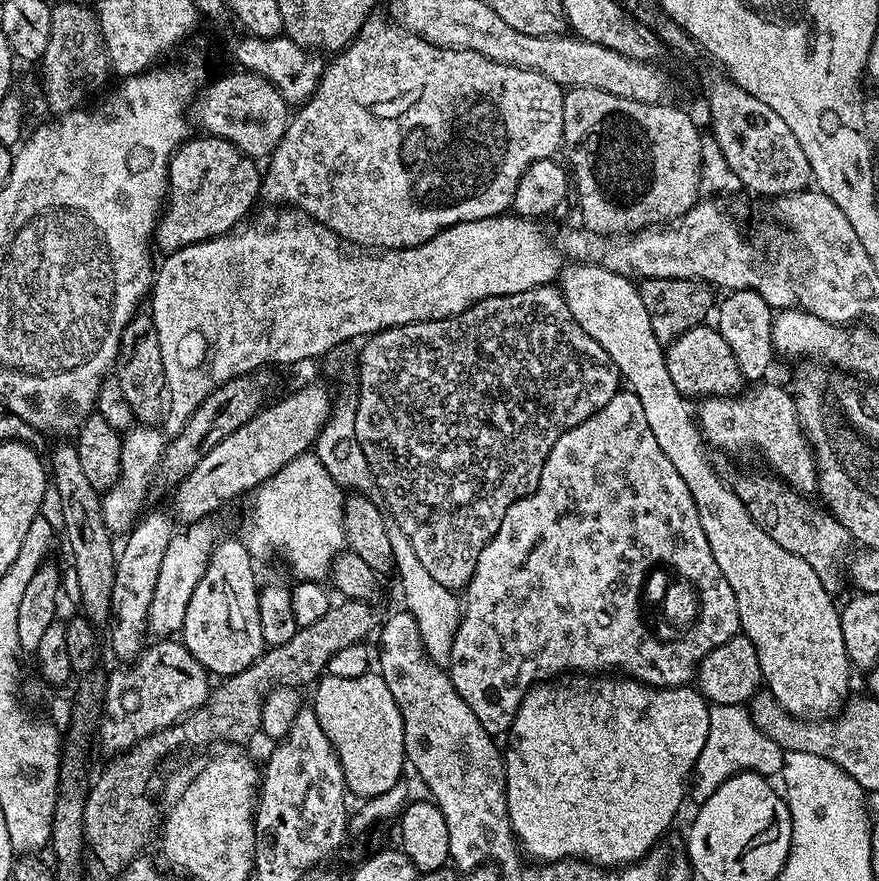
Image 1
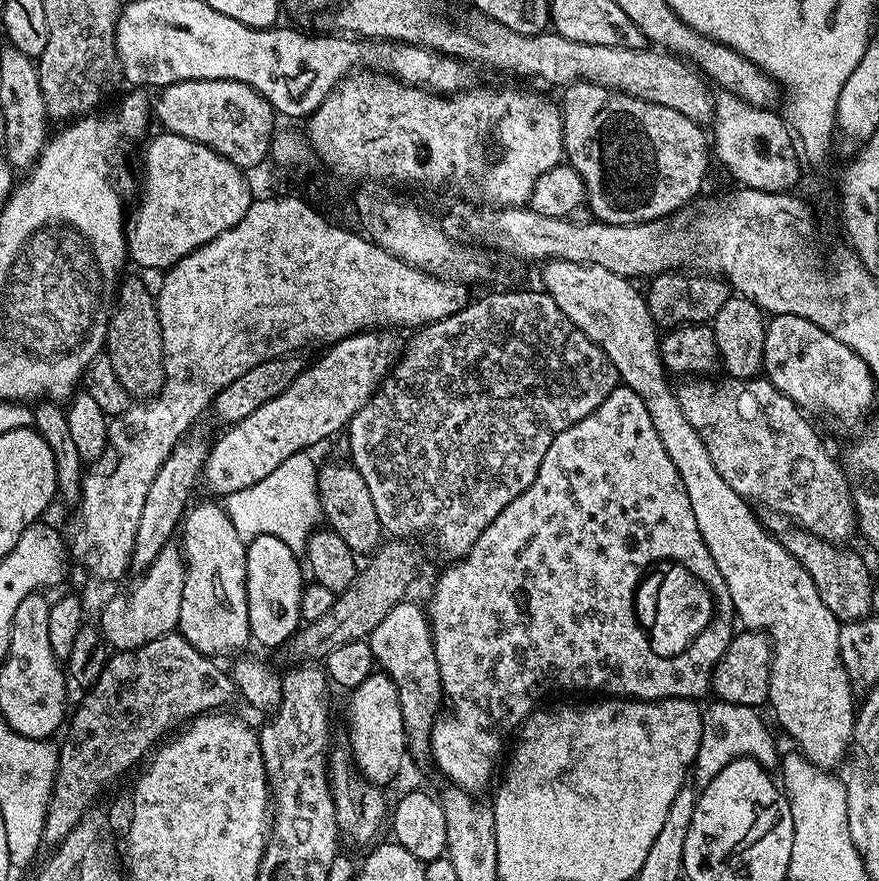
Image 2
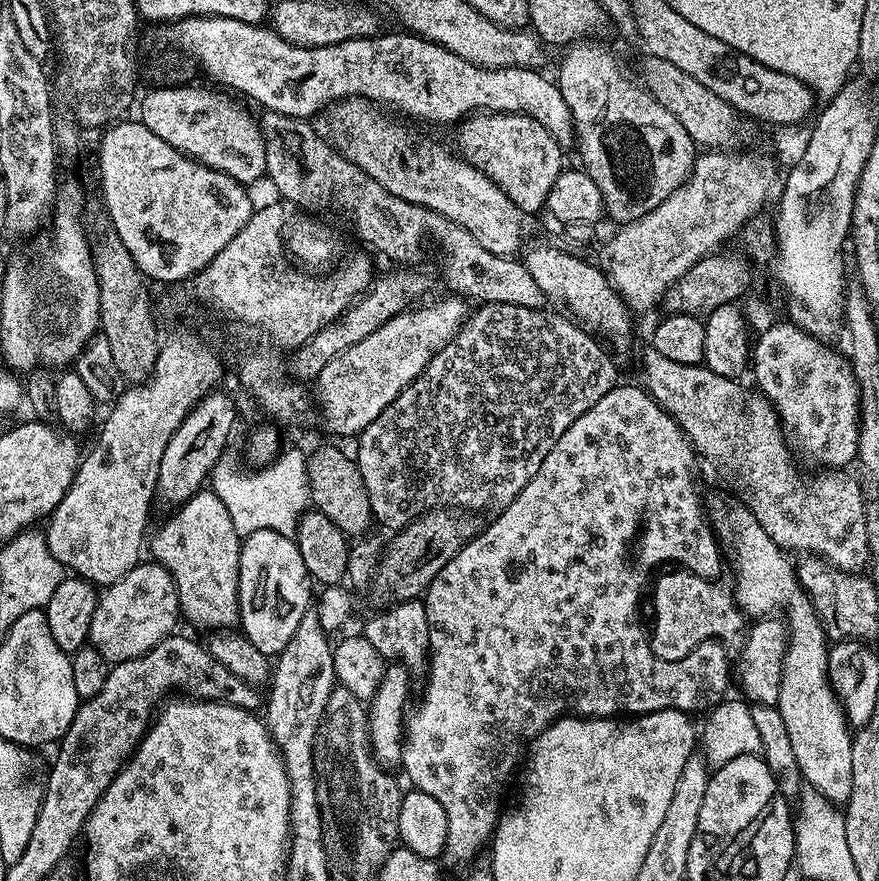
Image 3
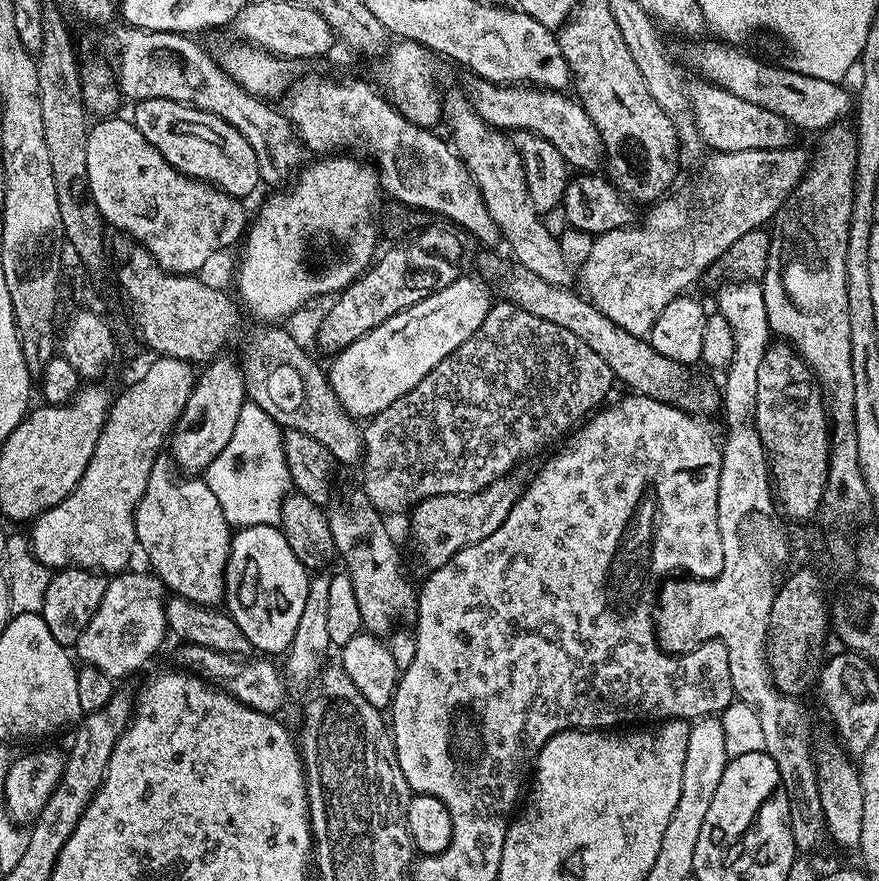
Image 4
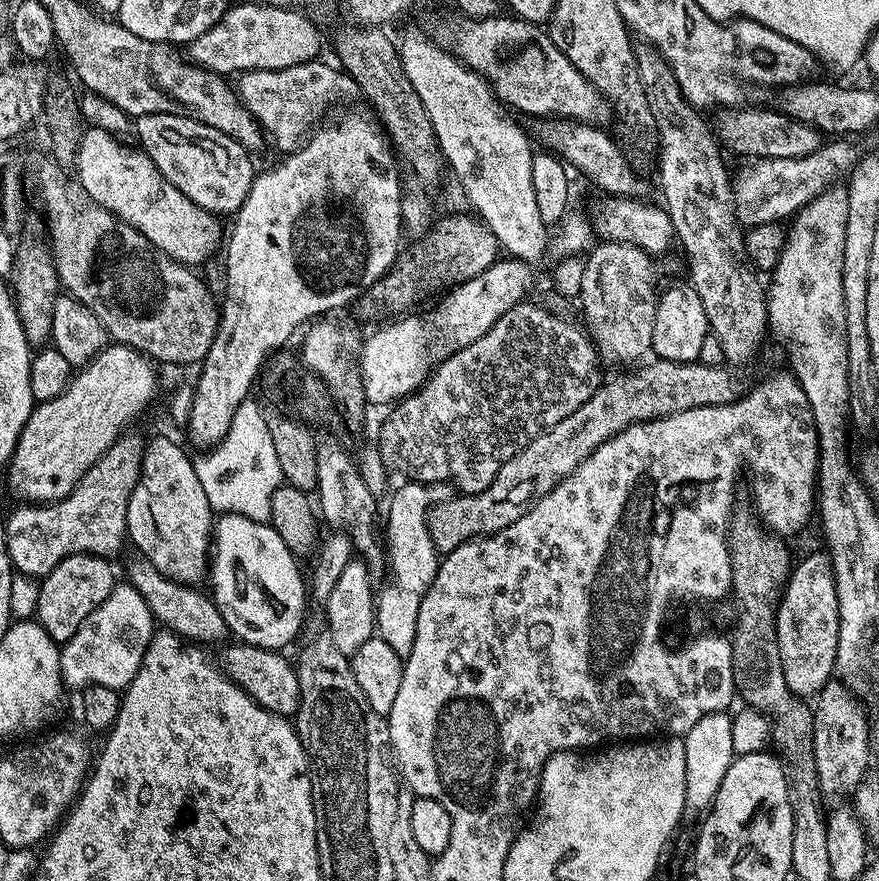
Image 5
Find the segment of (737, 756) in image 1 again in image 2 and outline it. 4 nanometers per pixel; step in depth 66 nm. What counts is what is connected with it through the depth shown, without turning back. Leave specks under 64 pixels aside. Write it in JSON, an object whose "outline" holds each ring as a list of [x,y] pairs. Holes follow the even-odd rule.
{"outline":[[[721,700],[703,709],[703,730],[702,740],[699,743],[699,752],[696,755],[696,761],[692,767],[692,778],[697,785],[703,786],[709,784],[730,764],[732,761],[740,759],[754,759],[760,765],[767,768],[774,768],[779,765],[780,752],[776,750],[776,744],[768,732],[765,724],[756,716],[757,711],[753,708],[742,706],[736,703],[726,703]]]}

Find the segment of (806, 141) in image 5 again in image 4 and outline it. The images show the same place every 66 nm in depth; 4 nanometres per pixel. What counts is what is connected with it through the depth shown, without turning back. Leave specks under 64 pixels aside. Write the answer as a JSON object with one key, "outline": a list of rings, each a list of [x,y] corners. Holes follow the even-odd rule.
{"outline":[[[707,82],[689,83],[688,99],[692,102],[692,117],[696,123],[696,135],[709,144],[713,153],[740,150],[774,150],[787,148],[793,143],[794,129],[786,118],[738,98],[717,84]]]}

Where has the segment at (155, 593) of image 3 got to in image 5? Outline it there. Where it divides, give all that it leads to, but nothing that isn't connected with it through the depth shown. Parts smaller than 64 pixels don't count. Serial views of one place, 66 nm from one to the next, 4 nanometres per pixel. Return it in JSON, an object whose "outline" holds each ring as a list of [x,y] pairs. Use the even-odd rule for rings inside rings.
{"outline":[[[127,582],[117,583],[112,593],[78,626],[74,638],[60,648],[60,673],[69,689],[106,686],[123,690],[134,678],[154,635],[154,617],[142,594]]]}

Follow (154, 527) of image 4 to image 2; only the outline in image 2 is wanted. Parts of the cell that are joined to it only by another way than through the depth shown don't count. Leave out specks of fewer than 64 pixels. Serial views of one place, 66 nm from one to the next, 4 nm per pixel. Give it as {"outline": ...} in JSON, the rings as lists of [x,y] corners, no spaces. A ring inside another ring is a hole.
{"outline":[[[195,504],[185,511],[182,521],[182,555],[186,567],[178,631],[204,656],[220,658],[224,648],[231,654],[240,654],[252,640],[246,598],[246,542],[238,538],[227,507]]]}

